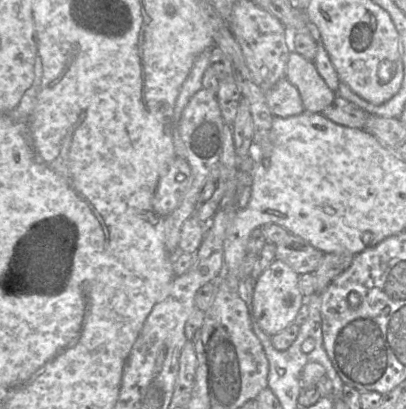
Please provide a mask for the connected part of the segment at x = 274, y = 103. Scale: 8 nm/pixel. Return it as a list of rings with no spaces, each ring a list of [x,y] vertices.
[[[285,77],[265,93],[265,99],[274,117],[288,118],[305,111],[299,92]]]

